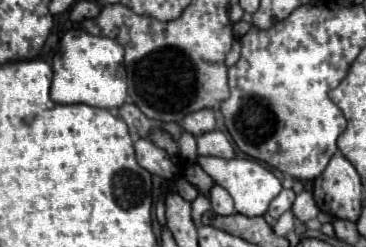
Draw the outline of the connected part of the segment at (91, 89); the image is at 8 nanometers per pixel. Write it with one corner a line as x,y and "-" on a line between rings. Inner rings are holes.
70,29
54,55
54,79
50,85
50,99
56,103
84,103
92,107
112,109
126,99
126,77
122,73
124,47
110,37
96,37
82,29
-
120,71
120,77
114,73

